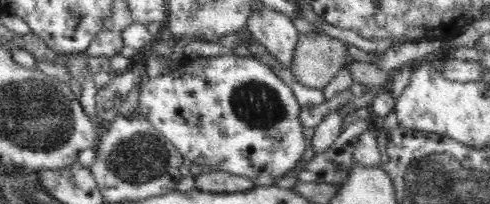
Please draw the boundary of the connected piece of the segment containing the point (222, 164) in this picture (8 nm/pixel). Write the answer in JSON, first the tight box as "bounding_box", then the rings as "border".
{"bounding_box":[139,54,307,187],"border":[[[223,54],[196,61],[184,60],[170,73],[148,77],[139,93],[140,111],[149,123],[179,150],[187,161],[211,172],[249,178],[255,187],[269,187],[299,166],[307,139],[301,123],[301,106],[289,84],[257,57]]]}

